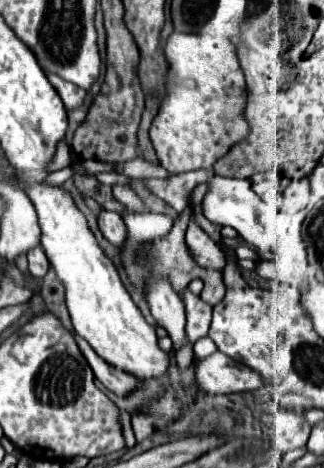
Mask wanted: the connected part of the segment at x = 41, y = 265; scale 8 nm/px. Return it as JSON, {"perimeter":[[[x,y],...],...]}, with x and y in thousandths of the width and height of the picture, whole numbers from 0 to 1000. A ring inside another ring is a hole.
{"perimeter":[[[123,526],[105,530],[105,534],[93,534],[93,543],[86,543],[86,564],[93,564],[93,585],[99,585],[105,594],[136,594],[142,581],[148,581],[148,573],[154,573],[148,551],[142,551],[142,543],[136,543],[136,534],[130,534]]]}

